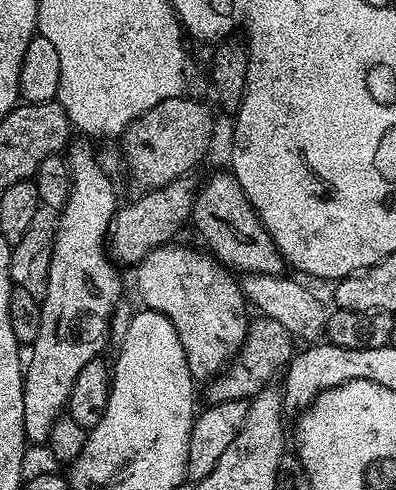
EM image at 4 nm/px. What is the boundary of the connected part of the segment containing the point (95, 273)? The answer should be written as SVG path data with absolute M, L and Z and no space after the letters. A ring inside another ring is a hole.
M79 141L73 145L65 153L71 171L71 191L69 199L59 210L59 226L55 232L53 255L49 259L49 283L41 299L41 335L37 335L34 345L30 346L31 361L29 357L29 364L23 374L23 426L32 446L42 446L49 439L53 423L64 416L67 400L81 367L102 354L99 352L106 347L111 337L111 316L115 313L115 306L120 304L119 295L123 291L123 281L118 273L120 270L109 256L111 220L115 218L117 208L115 185L111 182L110 175L103 170L102 163L95 158L94 151L85 142Z

